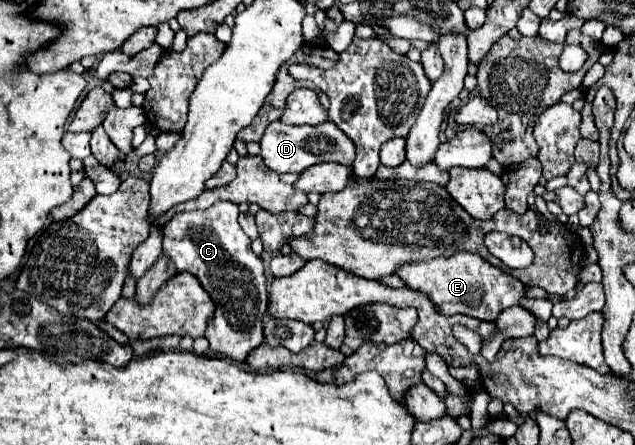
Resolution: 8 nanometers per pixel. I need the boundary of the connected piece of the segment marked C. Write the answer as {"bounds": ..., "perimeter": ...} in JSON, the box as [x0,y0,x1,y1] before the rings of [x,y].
{"bounds":[163,201,267,365],"perimeter":[[[229,201],[213,203],[205,211],[177,213],[163,227],[163,255],[167,255],[175,263],[179,273],[187,271],[195,275],[215,303],[215,313],[209,319],[209,325],[205,331],[211,351],[227,355],[233,361],[245,365],[245,357],[263,343],[263,319],[267,313],[267,283],[265,283],[263,261],[251,251],[251,239],[239,229],[237,217],[239,217],[239,207]]]}

